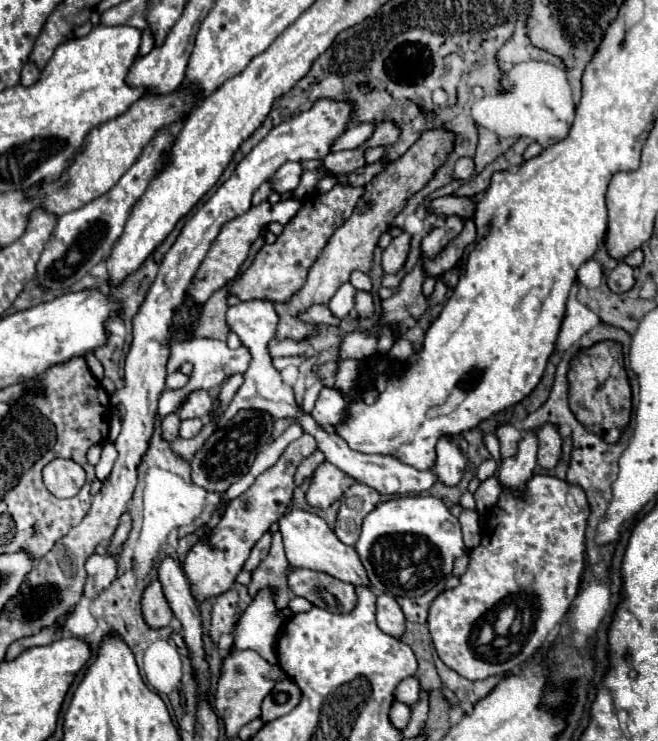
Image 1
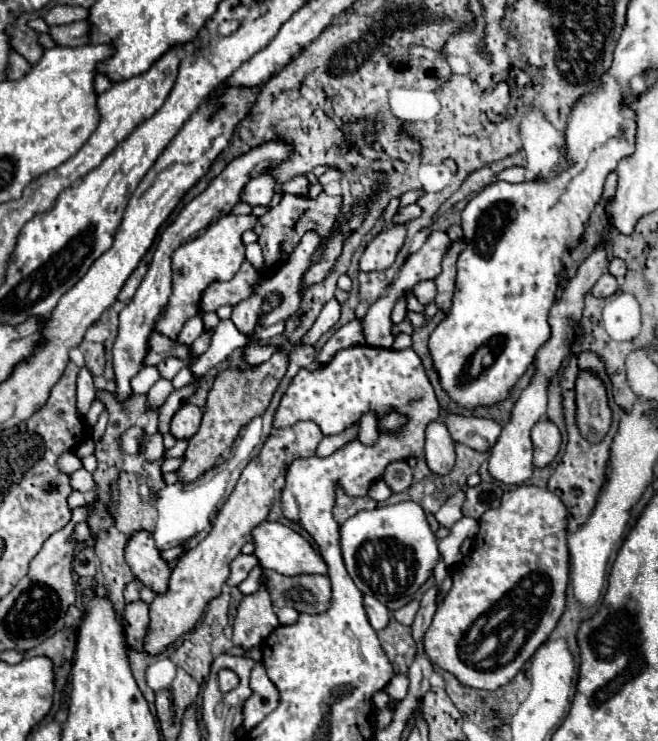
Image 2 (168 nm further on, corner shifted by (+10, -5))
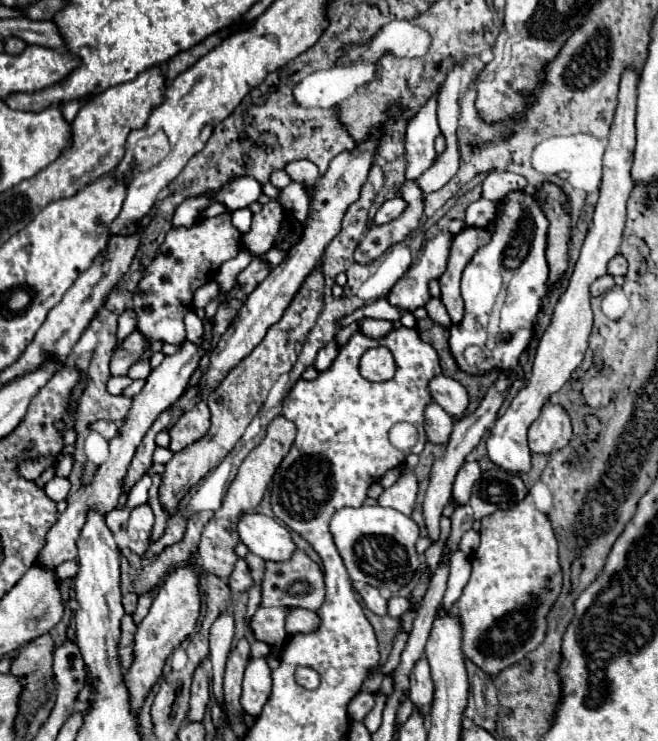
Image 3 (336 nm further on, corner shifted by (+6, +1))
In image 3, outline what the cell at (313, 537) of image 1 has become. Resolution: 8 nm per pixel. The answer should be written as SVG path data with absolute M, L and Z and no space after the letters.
M245 513L237 523L239 541L261 559L285 561L295 551L289 529L261 513Z

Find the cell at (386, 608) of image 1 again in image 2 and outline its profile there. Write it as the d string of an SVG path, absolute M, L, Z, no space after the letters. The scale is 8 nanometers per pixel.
M365 595L365 611L367 611L369 623L375 631L381 631L389 625L389 609L381 601L377 601L375 597Z

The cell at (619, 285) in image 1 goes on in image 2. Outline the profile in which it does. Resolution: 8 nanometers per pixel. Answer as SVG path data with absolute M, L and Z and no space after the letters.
M603 273L599 277L599 281L593 285L591 293L595 297L611 297L617 293L617 279L611 275L611 273Z

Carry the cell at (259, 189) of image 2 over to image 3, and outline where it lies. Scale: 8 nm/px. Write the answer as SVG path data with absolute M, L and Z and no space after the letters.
M243 175L217 189L213 199L217 199L221 205L225 205L229 213L233 213L235 209L249 207L253 201L259 199L259 195L261 195L261 183Z

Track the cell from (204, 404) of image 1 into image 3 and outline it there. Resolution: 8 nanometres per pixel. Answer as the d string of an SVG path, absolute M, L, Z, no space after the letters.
M199 401L191 411L187 411L171 429L169 429L169 437L171 437L171 443L169 443L169 449L173 453L185 449L187 445L195 443L197 439L205 437L207 431L209 431L209 407L205 401Z

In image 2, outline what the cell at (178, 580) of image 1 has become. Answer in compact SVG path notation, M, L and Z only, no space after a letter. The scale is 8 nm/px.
M147 531L135 533L133 541L129 541L125 549L125 559L133 575L153 593L163 595L169 589L169 577L173 569L161 557L161 551L157 549L151 533Z

